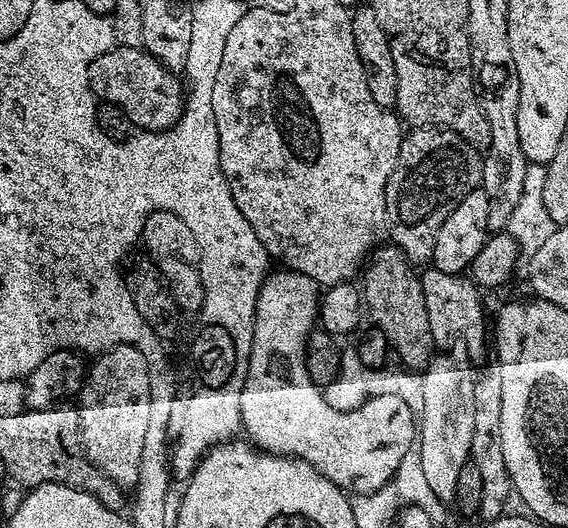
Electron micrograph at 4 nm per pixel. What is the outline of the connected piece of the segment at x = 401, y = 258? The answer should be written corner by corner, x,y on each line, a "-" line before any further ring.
376,247
369,257
369,263
361,272
361,295
366,311
375,319
372,320
374,327
380,328
385,334
392,352
399,355
399,364
404,369
426,369
436,351
437,337
432,334
429,326
429,310
425,306
420,273
400,248
383,247

